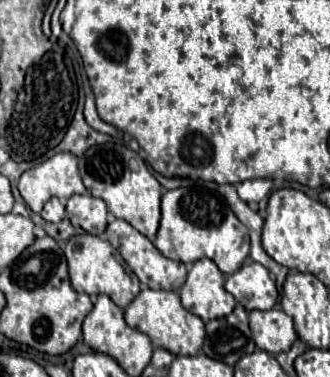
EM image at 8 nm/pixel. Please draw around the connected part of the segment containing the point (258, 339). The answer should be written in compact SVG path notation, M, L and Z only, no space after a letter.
M251 310L249 312L249 326L253 334L253 342L257 348L279 354L287 352L291 344L297 340L297 332L293 328L293 318L287 316L283 310Z

